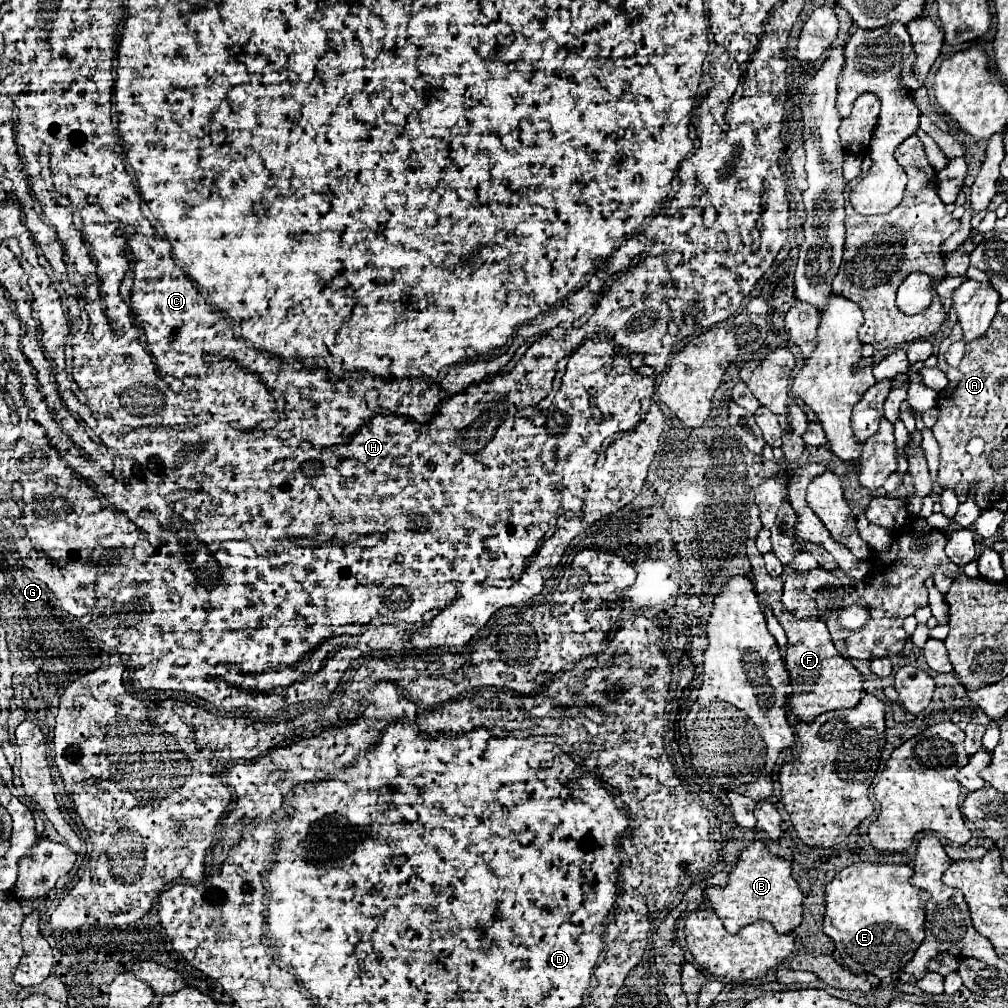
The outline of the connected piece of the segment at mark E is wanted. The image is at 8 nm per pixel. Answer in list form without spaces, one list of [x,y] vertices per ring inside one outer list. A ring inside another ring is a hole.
[[[856,862],[840,870],[832,882],[826,884],[826,912],[824,932],[834,940],[834,946],[850,972],[870,974],[876,968],[902,970],[924,940],[924,904],[928,892],[910,886],[912,868],[906,864],[870,864]]]

